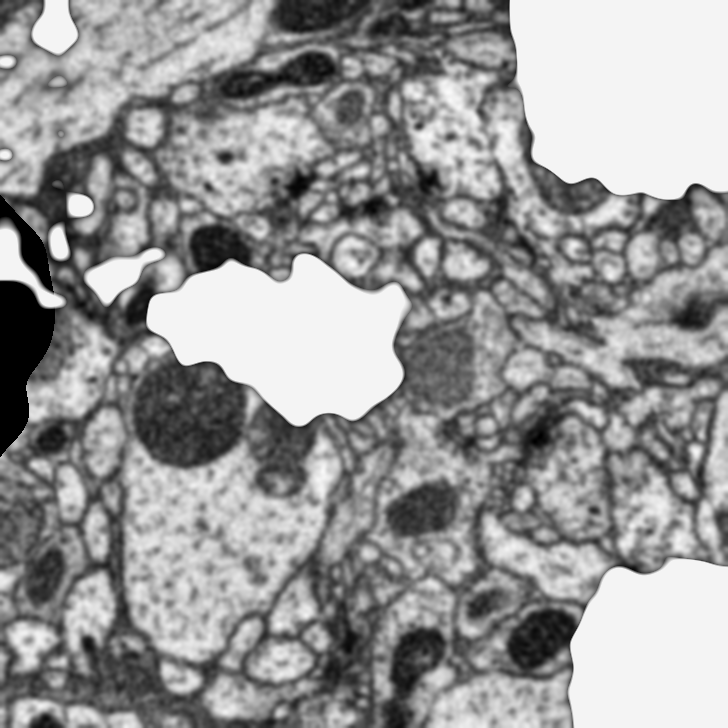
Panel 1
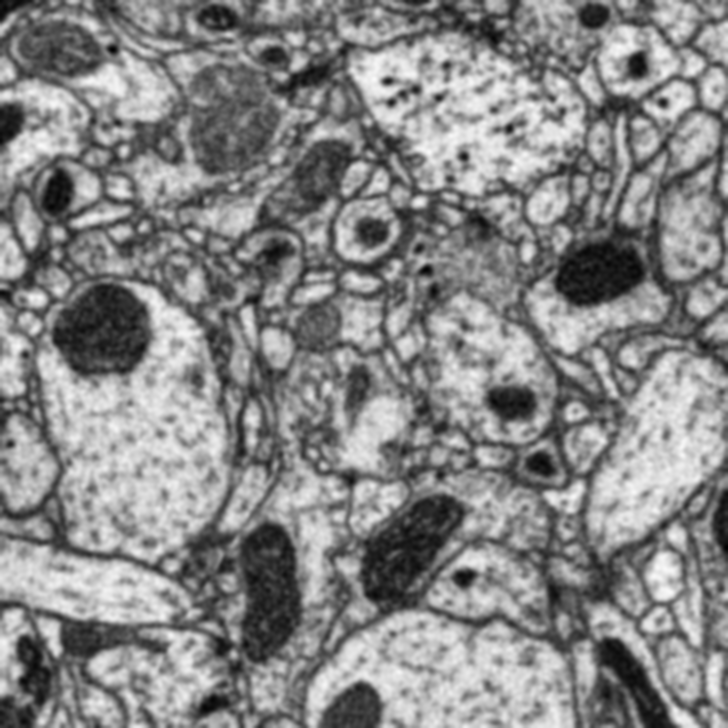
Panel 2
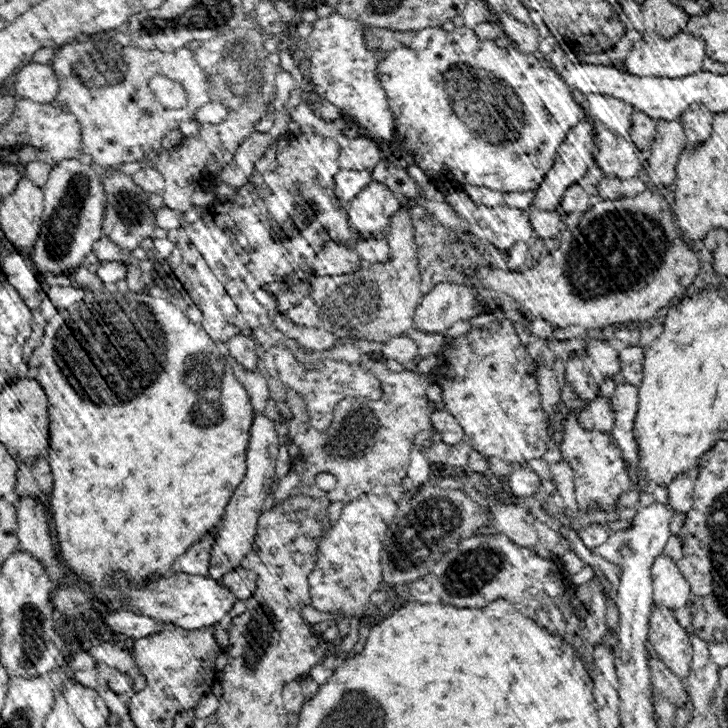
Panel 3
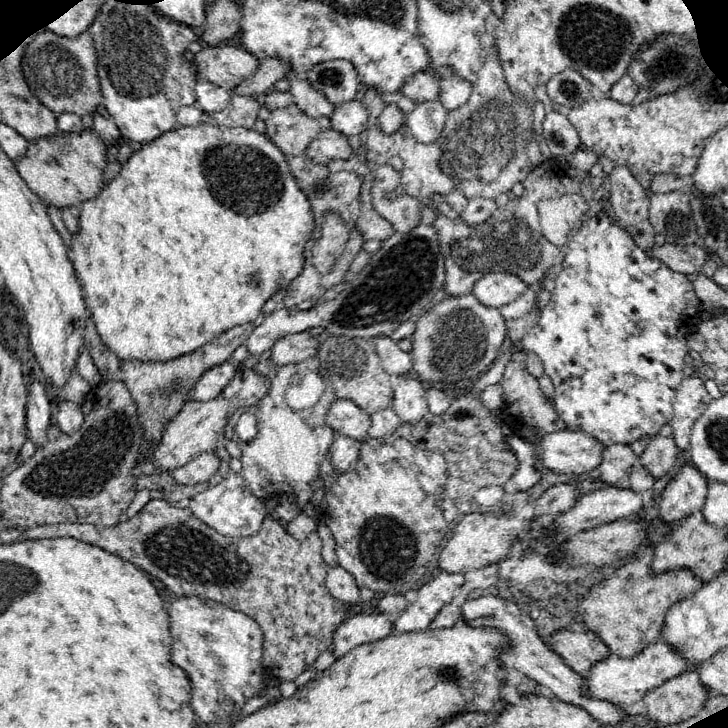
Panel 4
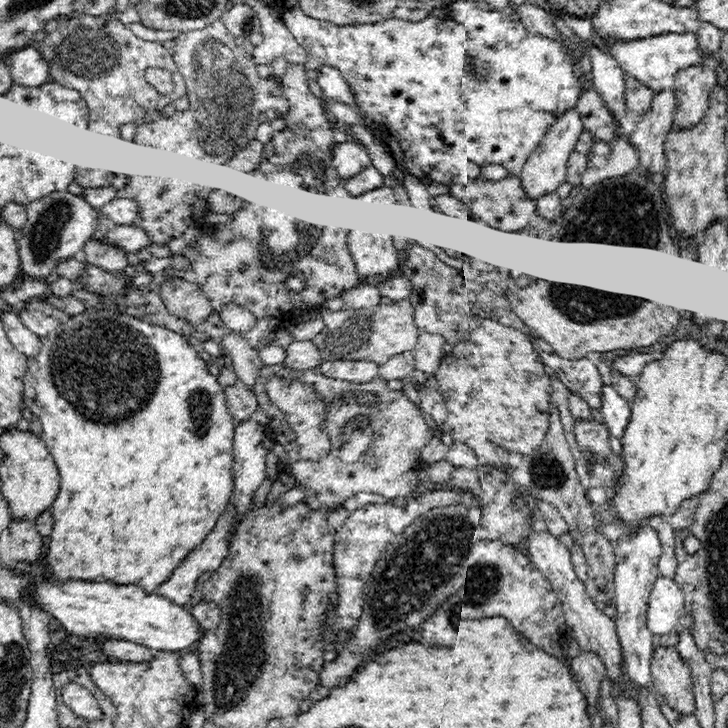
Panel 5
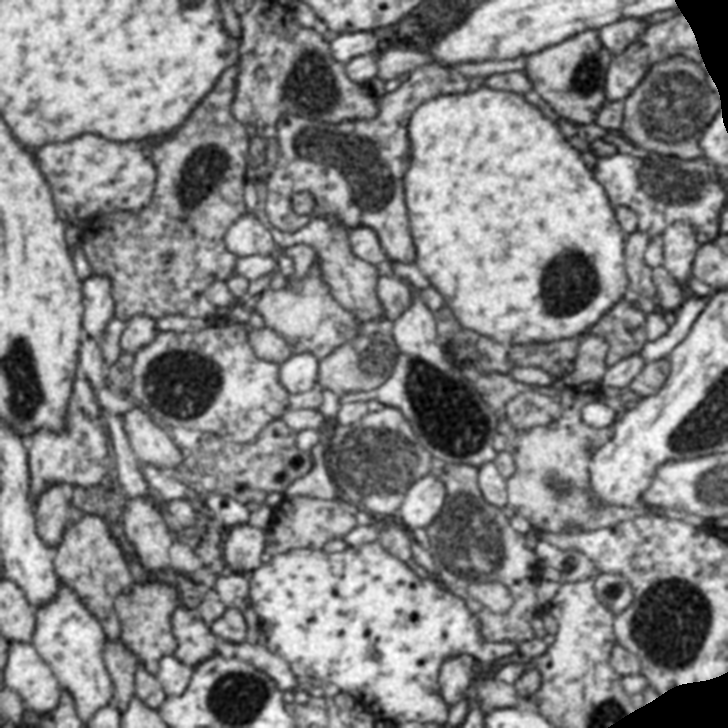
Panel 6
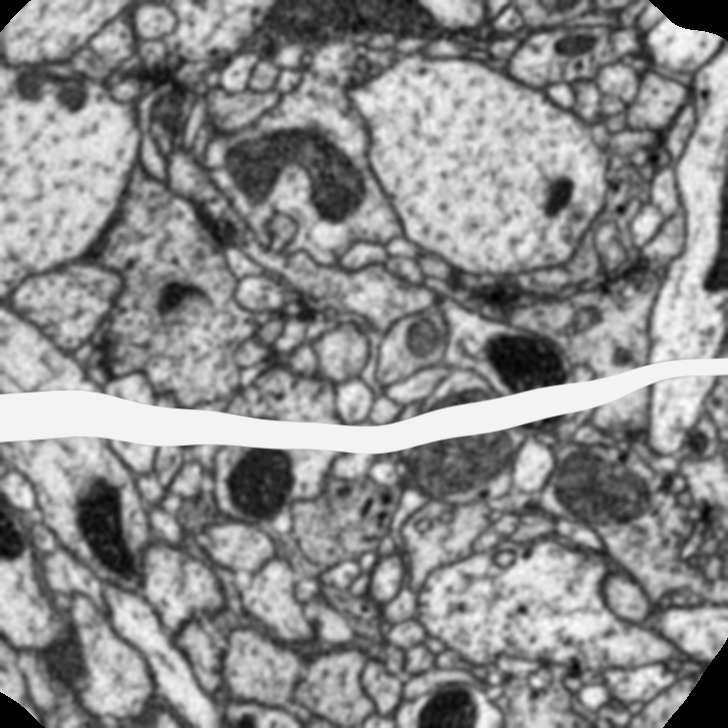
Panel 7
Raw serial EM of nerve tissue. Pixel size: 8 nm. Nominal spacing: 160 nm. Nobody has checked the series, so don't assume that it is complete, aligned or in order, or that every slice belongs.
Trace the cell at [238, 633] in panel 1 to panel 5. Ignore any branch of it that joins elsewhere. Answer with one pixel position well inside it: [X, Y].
[207, 557]

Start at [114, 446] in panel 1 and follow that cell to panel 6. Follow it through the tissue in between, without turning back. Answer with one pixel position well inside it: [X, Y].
[569, 75]

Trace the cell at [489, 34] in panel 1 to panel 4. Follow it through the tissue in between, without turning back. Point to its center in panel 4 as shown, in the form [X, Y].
[627, 198]

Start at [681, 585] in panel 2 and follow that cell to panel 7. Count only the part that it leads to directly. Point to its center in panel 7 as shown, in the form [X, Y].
[17, 491]

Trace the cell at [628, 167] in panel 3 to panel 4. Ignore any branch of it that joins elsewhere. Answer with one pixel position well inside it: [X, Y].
[662, 452]

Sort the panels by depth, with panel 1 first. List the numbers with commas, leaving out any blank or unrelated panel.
1, 3, 5, 2, 4, 6, 7

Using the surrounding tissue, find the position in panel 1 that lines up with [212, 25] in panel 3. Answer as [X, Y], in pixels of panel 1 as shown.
[314, 82]

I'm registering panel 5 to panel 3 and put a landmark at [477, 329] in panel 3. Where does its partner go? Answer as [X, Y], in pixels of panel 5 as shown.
[478, 329]

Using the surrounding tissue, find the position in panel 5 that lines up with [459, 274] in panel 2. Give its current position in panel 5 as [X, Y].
[457, 315]

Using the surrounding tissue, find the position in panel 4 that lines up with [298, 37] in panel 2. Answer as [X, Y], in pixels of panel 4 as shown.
[594, 153]

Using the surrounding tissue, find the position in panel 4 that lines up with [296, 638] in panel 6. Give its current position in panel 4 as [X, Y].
[647, 390]

